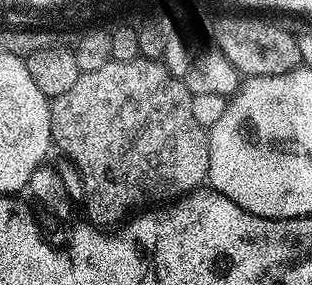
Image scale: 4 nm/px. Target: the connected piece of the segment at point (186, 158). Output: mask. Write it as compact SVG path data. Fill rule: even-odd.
M142 57L133 61L111 61L101 69L93 72L80 74L77 85L69 89L69 93L61 93L51 103L51 141L60 151L60 156L66 157L75 164L80 171L81 181L84 182L85 197L83 203L87 207L87 215L92 224L100 229L111 229L114 223L122 224L128 217L142 212L144 209L155 209L160 205L170 205L176 199L182 199L185 195L190 195L193 191L198 191L208 182L209 173L209 145L207 144L208 132L197 125L193 117L193 101L187 91L187 84L180 76L171 75L169 69L163 66L162 62L154 59L144 59Z

